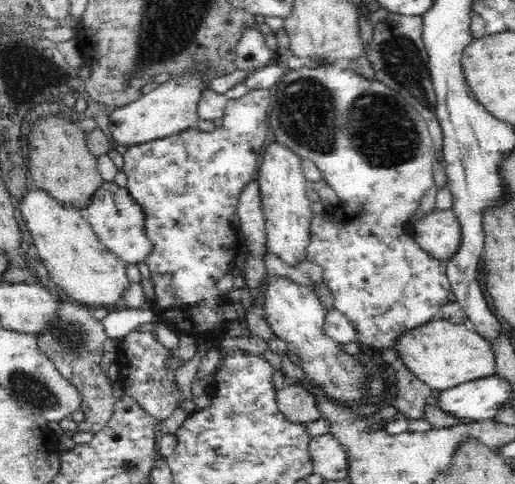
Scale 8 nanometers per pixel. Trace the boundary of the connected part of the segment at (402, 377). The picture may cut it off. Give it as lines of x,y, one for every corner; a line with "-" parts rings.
403,366
395,372
397,395
392,405
405,415
409,421
423,420
428,405
427,398
432,395
431,387
425,385
412,371

